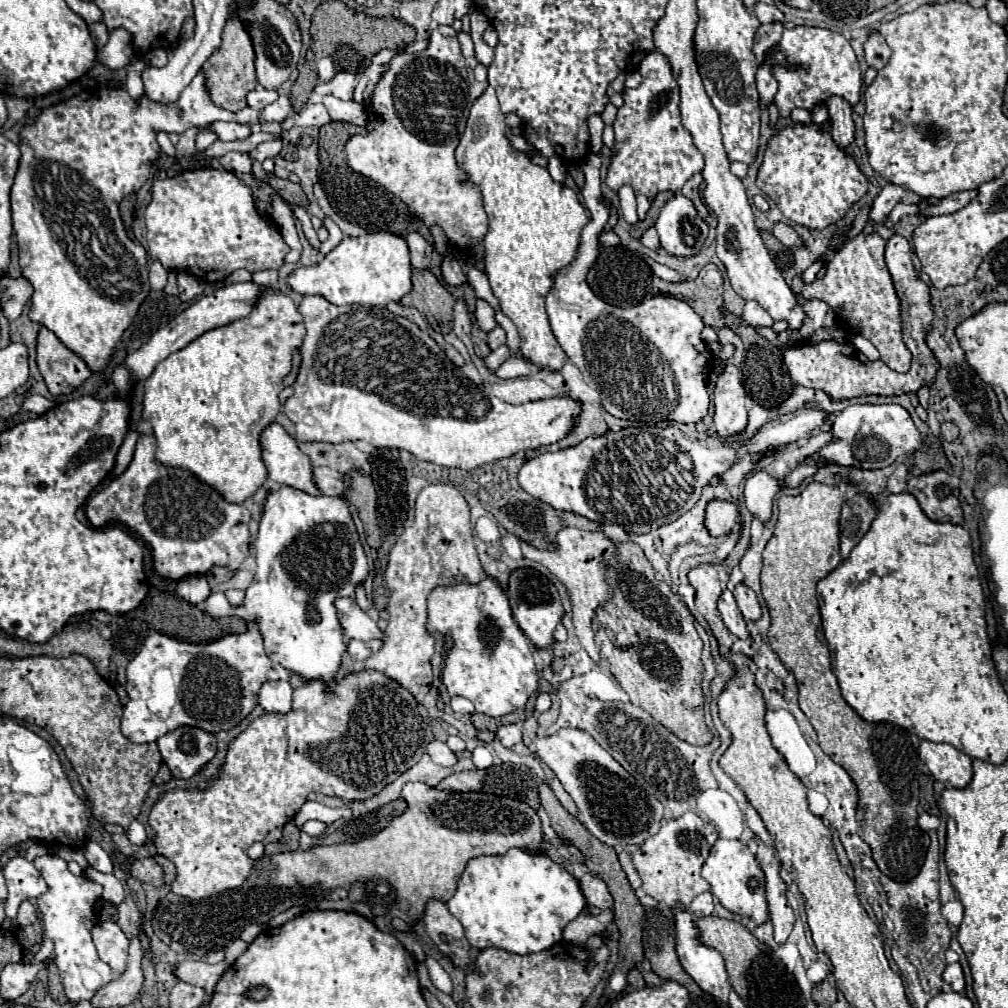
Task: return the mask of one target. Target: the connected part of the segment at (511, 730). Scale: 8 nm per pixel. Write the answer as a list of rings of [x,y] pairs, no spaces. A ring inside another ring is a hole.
[[[521,724],[501,726],[501,728],[497,730],[497,740],[499,740],[505,748],[511,748],[513,744],[521,742]]]

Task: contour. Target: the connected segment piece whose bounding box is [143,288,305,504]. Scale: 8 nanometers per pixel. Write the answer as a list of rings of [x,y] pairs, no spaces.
[[[263,288],[249,316],[203,332],[191,344],[159,362],[153,374],[145,380],[143,400],[143,418],[151,422],[157,438],[157,460],[161,464],[193,472],[229,502],[241,504],[253,496],[267,480],[259,438],[281,412],[279,392],[285,388],[283,378],[291,372],[293,350],[301,346],[303,338],[303,316],[299,314],[291,296],[277,288]]]

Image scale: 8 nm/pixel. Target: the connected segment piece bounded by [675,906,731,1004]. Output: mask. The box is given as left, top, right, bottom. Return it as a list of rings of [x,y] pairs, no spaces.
[[[681,906],[675,908],[675,930],[677,954],[685,972],[697,982],[703,992],[709,992],[711,996],[727,1004],[731,984],[727,978],[723,956],[697,940],[697,928],[693,924],[693,918]]]

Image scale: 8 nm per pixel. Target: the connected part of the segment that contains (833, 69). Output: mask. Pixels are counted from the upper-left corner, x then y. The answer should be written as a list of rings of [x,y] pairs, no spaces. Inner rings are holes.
[[[809,26],[785,28],[779,44],[771,48],[769,56],[773,56],[775,52],[781,52],[789,64],[789,66],[781,66],[781,64],[773,66],[773,76],[779,82],[775,104],[779,108],[781,118],[789,118],[795,108],[813,110],[817,104],[827,102],[831,96],[841,96],[851,106],[859,102],[861,70],[855,52],[845,36],[825,28],[809,28]]]

